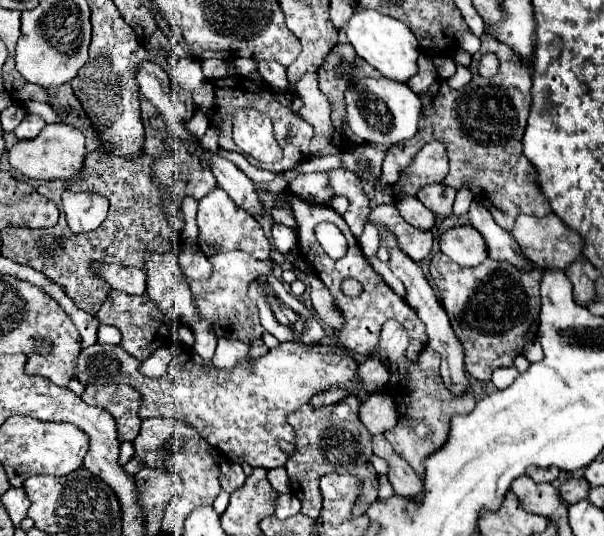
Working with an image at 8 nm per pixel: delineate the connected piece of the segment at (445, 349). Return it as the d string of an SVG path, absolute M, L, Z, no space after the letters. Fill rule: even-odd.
M389 234L385 236L385 242L383 242L383 244L391 250L389 266L391 266L393 274L395 274L395 276L405 284L405 288L407 288L407 296L405 296L407 304L417 312L417 316L419 316L419 318L425 322L425 326L427 326L427 334L429 334L427 346L429 346L429 348L435 348L435 350L441 354L441 378L443 378L445 386L447 386L453 394L457 392L457 396L461 396L461 394L467 390L469 378L465 376L465 368L463 368L463 346L461 346L461 342L457 340L457 336L451 332L451 324L449 324L449 320L447 320L445 310L441 308L441 304L439 304L433 288L429 286L427 278L423 276L423 270L421 270L409 256L405 256L405 254L397 248L395 240L393 240Z

